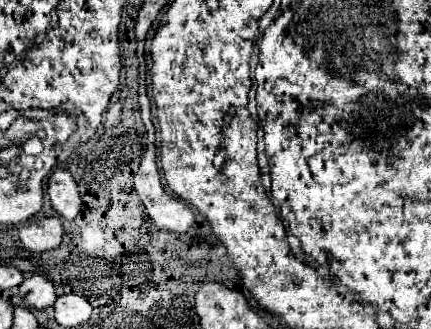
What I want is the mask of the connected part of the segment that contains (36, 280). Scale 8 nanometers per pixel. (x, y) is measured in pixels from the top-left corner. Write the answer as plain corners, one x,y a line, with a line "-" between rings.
31,275
19,285
19,295
23,299
23,305
31,309
45,309
51,307
57,299
55,285
51,279
41,275

